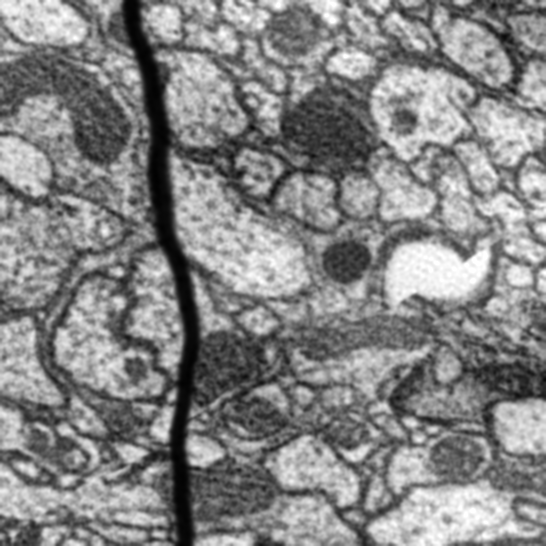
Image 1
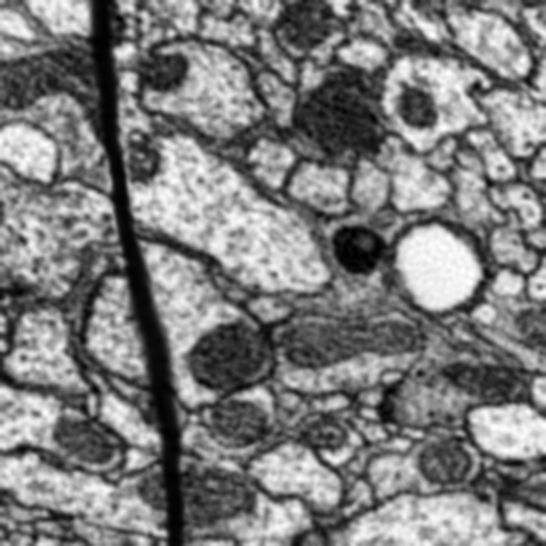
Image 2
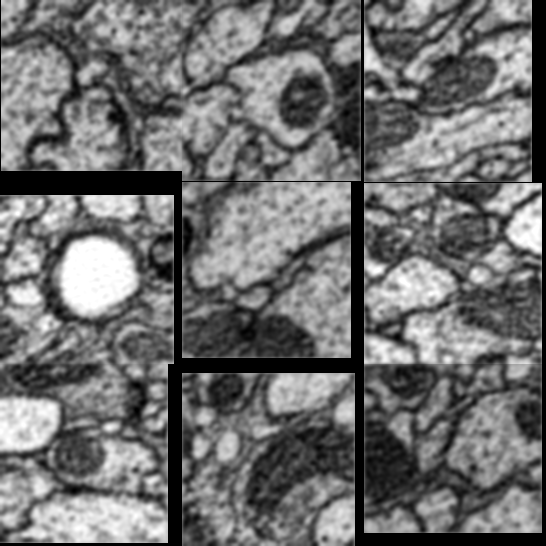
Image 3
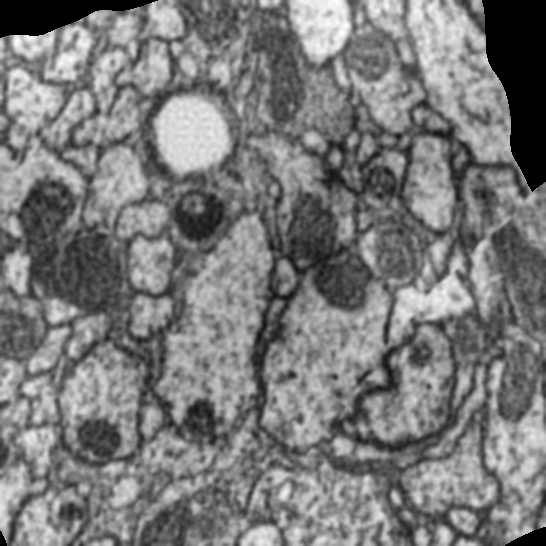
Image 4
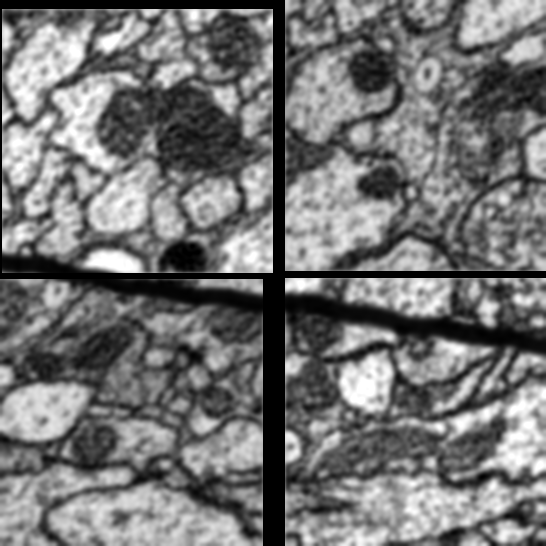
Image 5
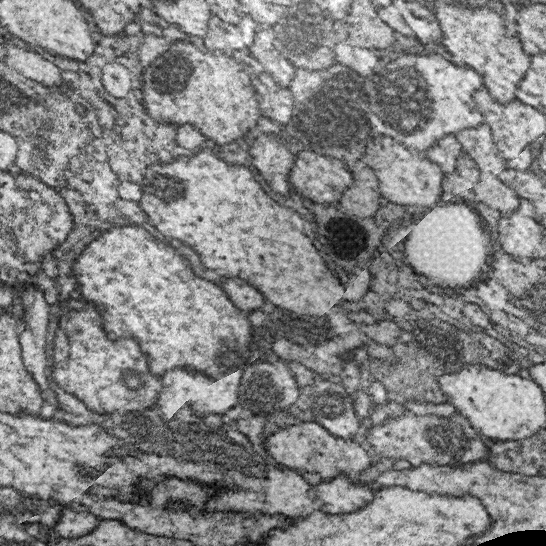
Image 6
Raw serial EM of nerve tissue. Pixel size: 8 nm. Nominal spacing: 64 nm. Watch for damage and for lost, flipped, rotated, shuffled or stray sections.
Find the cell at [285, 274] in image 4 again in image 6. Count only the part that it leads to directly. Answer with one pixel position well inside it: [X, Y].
[244, 296]

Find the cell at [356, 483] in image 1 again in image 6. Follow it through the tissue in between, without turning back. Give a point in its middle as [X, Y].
[308, 447]

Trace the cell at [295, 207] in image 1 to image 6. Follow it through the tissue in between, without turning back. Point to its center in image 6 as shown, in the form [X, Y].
[321, 179]

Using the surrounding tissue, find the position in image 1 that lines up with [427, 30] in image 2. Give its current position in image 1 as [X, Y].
[414, 37]

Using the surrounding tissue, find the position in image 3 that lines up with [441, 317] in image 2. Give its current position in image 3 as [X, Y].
[89, 328]

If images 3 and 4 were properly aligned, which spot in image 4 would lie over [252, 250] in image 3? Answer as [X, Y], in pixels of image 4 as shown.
[243, 284]

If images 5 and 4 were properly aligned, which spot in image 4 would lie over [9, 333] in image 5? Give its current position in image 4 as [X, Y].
[234, 23]

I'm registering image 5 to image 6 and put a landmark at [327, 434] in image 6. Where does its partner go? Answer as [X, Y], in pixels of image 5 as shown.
[224, 428]

